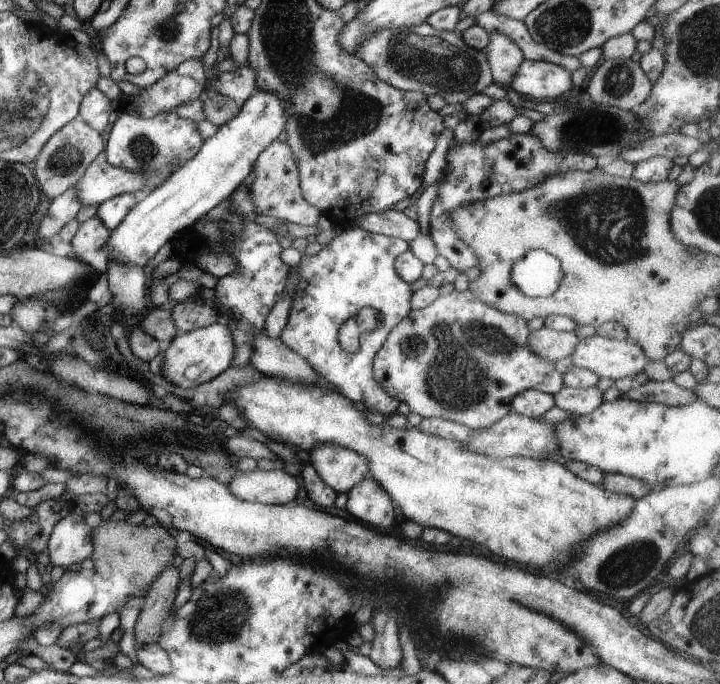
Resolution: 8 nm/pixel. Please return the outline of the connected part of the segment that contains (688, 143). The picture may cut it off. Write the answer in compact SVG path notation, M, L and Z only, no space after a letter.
M680 133L654 135L646 138L644 142L641 141L638 148L632 148L632 150L626 150L624 154L620 154L620 159L634 166L654 156L668 158L672 161L678 156L689 157L698 150L702 150L703 146L702 140L686 137Z

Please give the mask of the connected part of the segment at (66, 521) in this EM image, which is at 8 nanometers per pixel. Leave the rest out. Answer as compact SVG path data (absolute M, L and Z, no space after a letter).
M70 512L62 516L52 528L52 534L46 544L51 566L66 566L78 564L92 554L92 528L86 524L83 514Z

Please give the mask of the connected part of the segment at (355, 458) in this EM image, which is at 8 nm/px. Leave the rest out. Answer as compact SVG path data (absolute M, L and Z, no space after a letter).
M320 444L312 450L312 462L322 481L337 494L348 494L362 478L370 478L370 468L362 454L336 444Z

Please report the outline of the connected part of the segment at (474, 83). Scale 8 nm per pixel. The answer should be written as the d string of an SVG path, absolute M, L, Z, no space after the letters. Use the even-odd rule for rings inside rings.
M427 23L407 29L382 28L374 32L370 40L364 40L358 46L355 56L362 58L382 82L396 89L420 92L428 96L440 93L444 96L446 104L461 104L466 98L483 93L484 89L493 82L485 50L471 48L466 45L462 36L456 35L453 31L437 30Z

